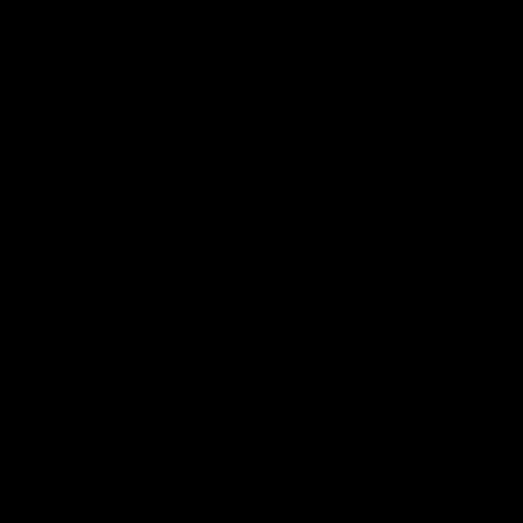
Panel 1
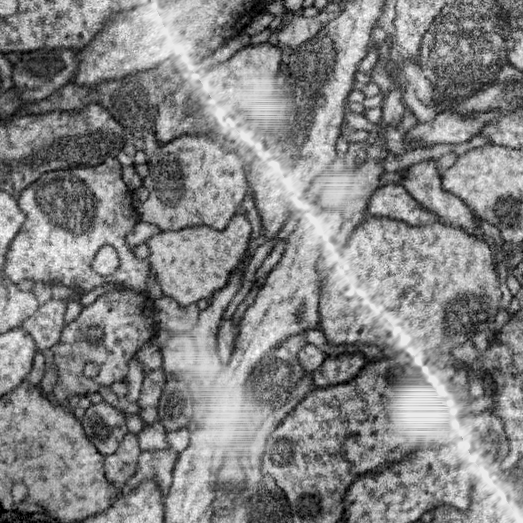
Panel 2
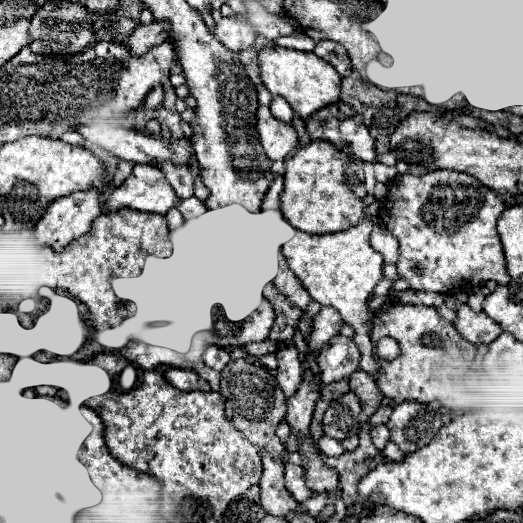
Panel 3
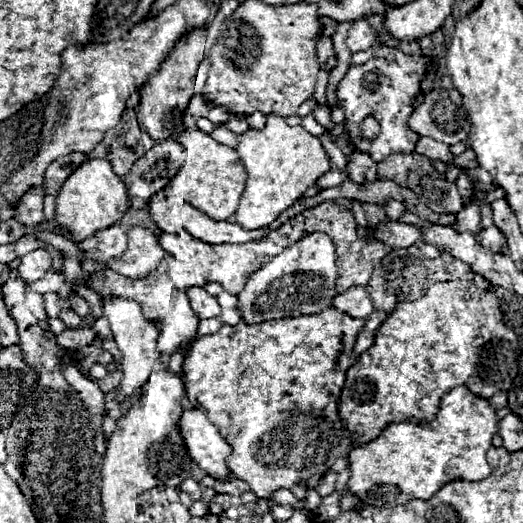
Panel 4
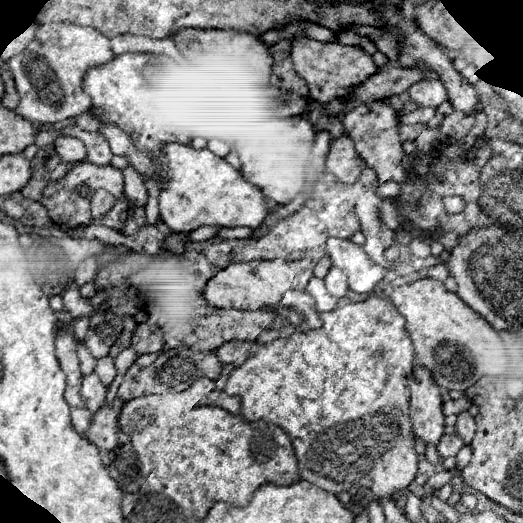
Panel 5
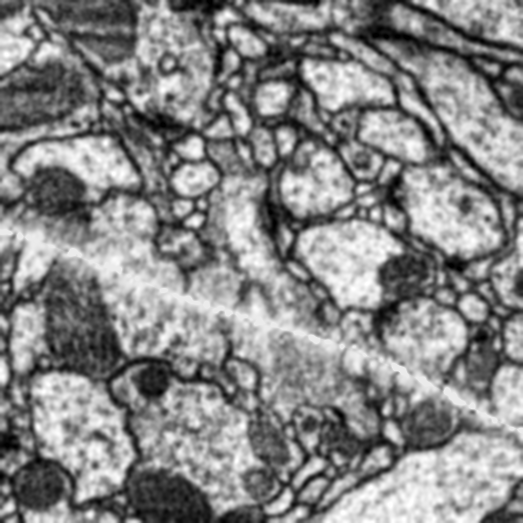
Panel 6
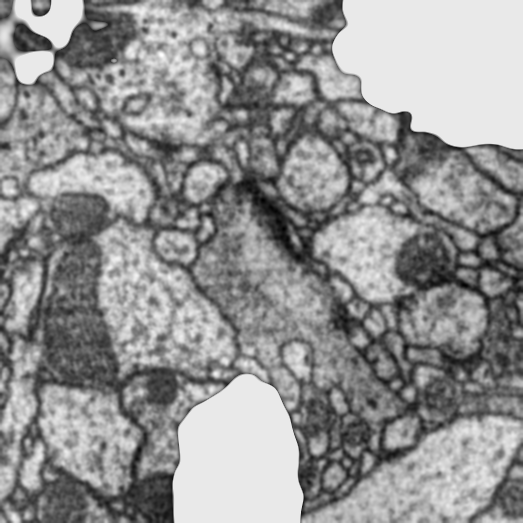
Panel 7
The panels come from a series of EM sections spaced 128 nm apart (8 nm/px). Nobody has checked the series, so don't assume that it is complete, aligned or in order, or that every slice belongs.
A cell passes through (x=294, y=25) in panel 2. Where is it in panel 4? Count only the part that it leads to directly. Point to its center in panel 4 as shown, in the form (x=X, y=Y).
(x=32, y=266)

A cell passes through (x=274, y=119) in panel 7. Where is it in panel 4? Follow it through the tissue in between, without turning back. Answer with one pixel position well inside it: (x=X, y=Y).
(x=200, y=225)

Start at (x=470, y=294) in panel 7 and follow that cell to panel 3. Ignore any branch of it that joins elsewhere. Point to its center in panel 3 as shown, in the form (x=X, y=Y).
(x=421, y=373)

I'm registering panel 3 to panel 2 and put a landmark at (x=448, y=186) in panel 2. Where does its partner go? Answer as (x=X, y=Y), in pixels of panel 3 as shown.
(x=78, y=181)

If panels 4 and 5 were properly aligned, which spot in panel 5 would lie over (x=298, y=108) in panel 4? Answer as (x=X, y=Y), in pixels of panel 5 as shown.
(x=158, y=165)

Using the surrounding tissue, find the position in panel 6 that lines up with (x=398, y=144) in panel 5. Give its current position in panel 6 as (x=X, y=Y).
(x=227, y=96)

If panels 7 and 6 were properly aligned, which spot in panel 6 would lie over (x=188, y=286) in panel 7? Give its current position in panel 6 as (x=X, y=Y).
(x=175, y=276)

